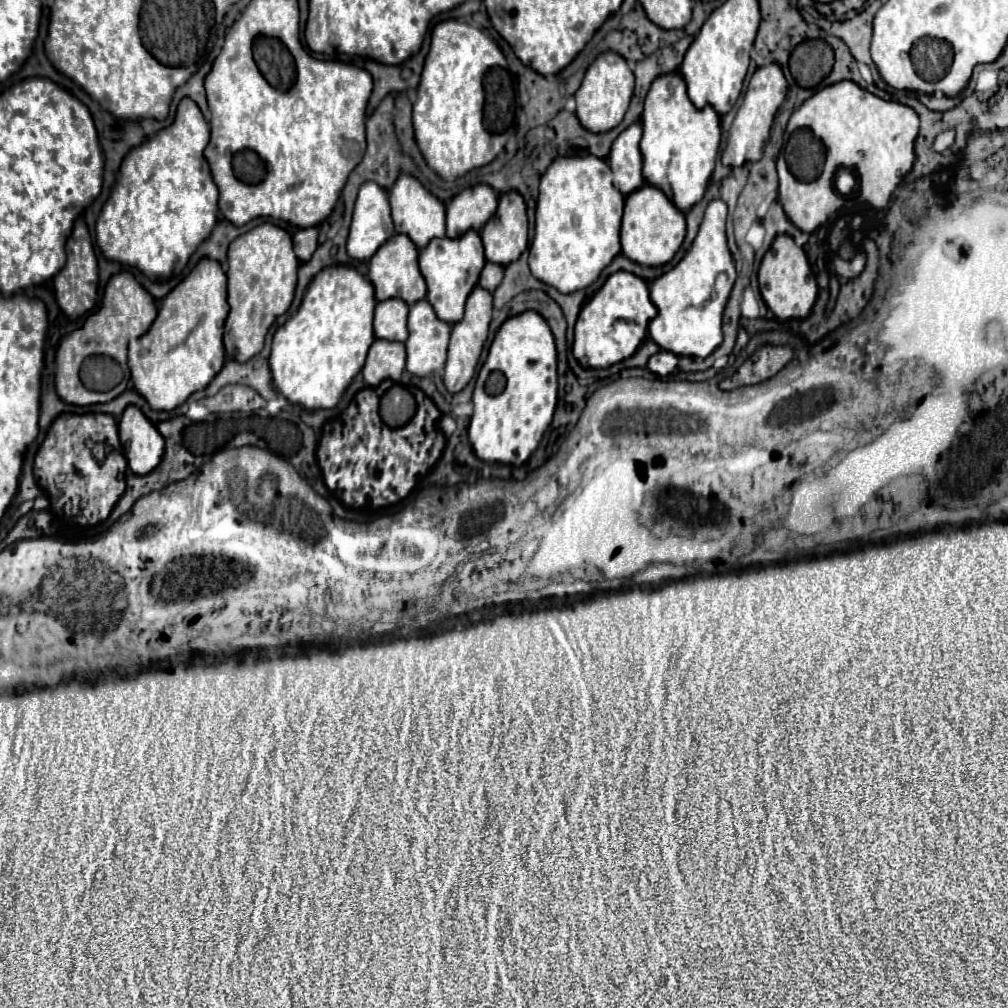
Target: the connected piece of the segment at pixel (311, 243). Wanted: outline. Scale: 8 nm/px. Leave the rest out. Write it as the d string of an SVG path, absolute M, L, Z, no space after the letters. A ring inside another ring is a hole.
M317 228L297 230L293 236L293 246L295 246L297 258L301 262L309 262L309 258L313 256L313 252L317 248Z

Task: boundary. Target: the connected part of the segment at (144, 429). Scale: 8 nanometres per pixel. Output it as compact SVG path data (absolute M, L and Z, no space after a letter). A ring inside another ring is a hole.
M129 406L119 420L119 438L133 474L149 474L163 460L165 440L137 406Z

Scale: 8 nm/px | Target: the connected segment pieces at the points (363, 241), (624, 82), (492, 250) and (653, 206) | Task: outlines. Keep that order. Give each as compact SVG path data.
M365 182L355 202L347 254L355 260L369 260L393 234L387 190L375 182Z
M605 52L601 54L585 72L585 78L581 82L581 88L575 92L575 100L577 100L577 118L581 122L581 126L589 132L609 132L615 126L621 124L629 100L633 96L633 84L635 84L635 76L629 70L625 58L621 58L615 52Z
M519 192L499 196L495 216L479 230L487 262L507 266L527 248L527 212Z
M641 186L637 194L625 198L625 214L621 226L621 252L629 260L643 266L663 266L673 260L685 238L685 214L661 194L655 186Z

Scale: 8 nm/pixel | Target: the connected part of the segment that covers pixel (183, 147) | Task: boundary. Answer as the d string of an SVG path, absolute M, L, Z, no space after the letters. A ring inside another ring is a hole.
M183 98L173 126L125 156L117 184L95 226L97 246L107 260L135 266L149 280L167 280L175 262L187 262L199 244L211 236L217 224L219 190L203 156L207 142L209 124L197 104Z

